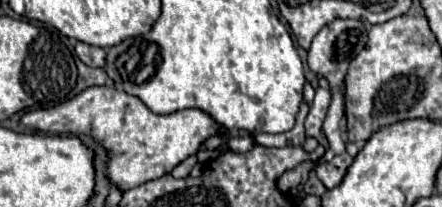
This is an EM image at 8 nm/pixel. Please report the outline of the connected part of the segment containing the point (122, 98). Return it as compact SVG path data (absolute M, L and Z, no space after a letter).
M88 87L66 103L24 113L20 123L28 129L50 135L90 135L108 151L106 177L120 191L170 173L186 157L194 155L204 139L216 135L220 129L218 123L200 109L156 115L138 97L112 87Z

